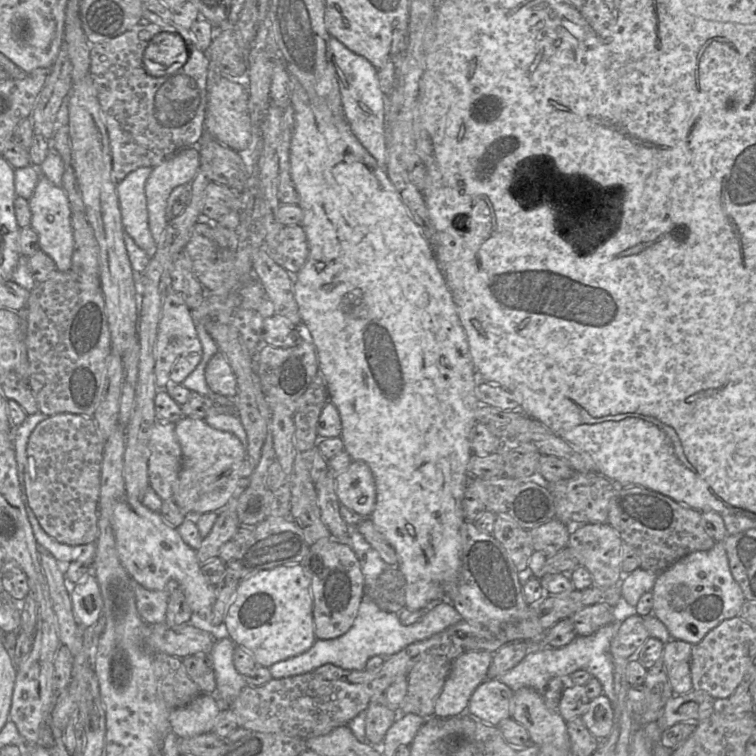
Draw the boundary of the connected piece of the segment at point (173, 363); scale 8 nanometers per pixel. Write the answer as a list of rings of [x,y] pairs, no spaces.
[[[173,290],[165,295],[155,344],[155,384],[164,389],[169,384],[182,384],[202,359],[202,346],[191,309]]]

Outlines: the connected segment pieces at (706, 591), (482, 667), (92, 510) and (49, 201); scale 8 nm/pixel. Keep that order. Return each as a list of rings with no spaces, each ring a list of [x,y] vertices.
[[[716,542],[708,551],[692,552],[658,574],[652,589],[652,614],[668,629],[671,639],[692,645],[722,621],[739,616],[745,602],[743,592],[733,578],[726,549]]]
[[[483,650],[469,651],[455,658],[435,702],[434,716],[449,718],[464,714],[474,690],[488,679],[492,658],[492,653]]]
[[[71,413],[48,416],[37,424],[29,437],[25,467],[28,502],[43,530],[60,543],[83,545],[95,543],[98,538],[98,501],[105,443],[93,417]]]
[[[41,176],[32,197],[29,199],[31,210],[31,227],[39,238],[40,250],[46,253],[61,272],[70,271],[74,250],[73,230],[71,226],[72,210],[64,189],[55,186],[47,178]]]

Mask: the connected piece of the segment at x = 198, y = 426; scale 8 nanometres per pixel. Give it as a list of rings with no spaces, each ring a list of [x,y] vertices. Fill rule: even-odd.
[[[183,416],[175,423],[175,435],[182,450],[182,467],[173,488],[173,500],[185,517],[197,517],[207,512],[221,511],[239,491],[238,480],[240,468],[247,457],[246,448],[233,433],[214,429],[203,419]]]

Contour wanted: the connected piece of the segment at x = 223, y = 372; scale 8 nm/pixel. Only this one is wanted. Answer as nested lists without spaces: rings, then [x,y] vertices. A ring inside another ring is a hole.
[[[223,353],[212,356],[205,369],[205,380],[216,394],[234,397],[238,392],[236,376]]]

